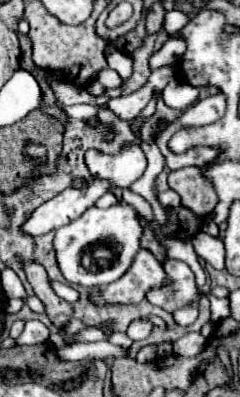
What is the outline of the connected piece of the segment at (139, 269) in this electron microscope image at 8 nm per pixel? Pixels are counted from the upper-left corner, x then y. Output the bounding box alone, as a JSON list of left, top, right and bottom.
[89,249,165,305]

